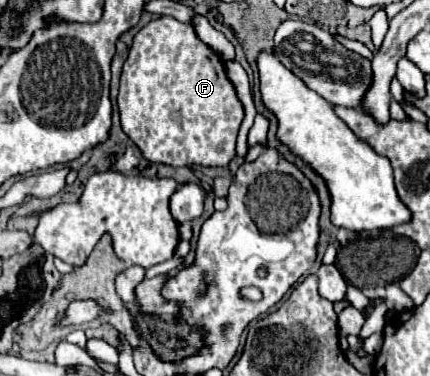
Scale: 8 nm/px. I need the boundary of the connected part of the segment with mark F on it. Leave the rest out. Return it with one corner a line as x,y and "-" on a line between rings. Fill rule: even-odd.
161,16
135,34
123,64
117,104
123,132
149,162
227,166
235,158
243,106
225,74
223,60
197,38
191,24

